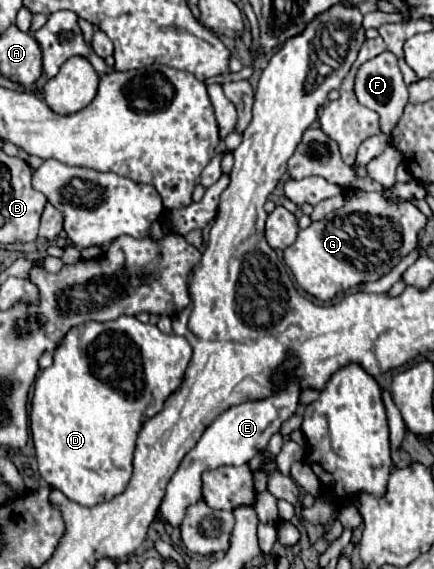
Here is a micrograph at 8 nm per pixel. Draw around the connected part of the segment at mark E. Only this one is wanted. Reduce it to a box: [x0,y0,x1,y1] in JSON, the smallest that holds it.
[158,382,300,528]

